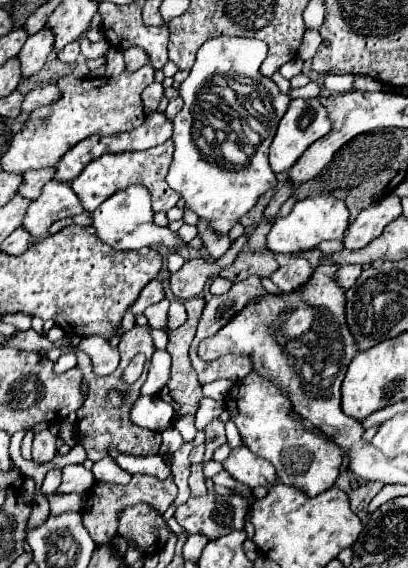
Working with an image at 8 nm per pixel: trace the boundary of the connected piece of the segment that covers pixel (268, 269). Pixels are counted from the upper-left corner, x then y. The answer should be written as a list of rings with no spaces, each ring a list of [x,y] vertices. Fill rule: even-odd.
[[[244,245],[242,251],[238,253],[236,261],[232,263],[232,267],[224,269],[220,275],[236,283],[236,281],[242,281],[242,279],[246,279],[250,275],[268,277],[270,273],[274,273],[276,267],[278,267],[276,257],[268,247],[254,249],[250,245]]]

